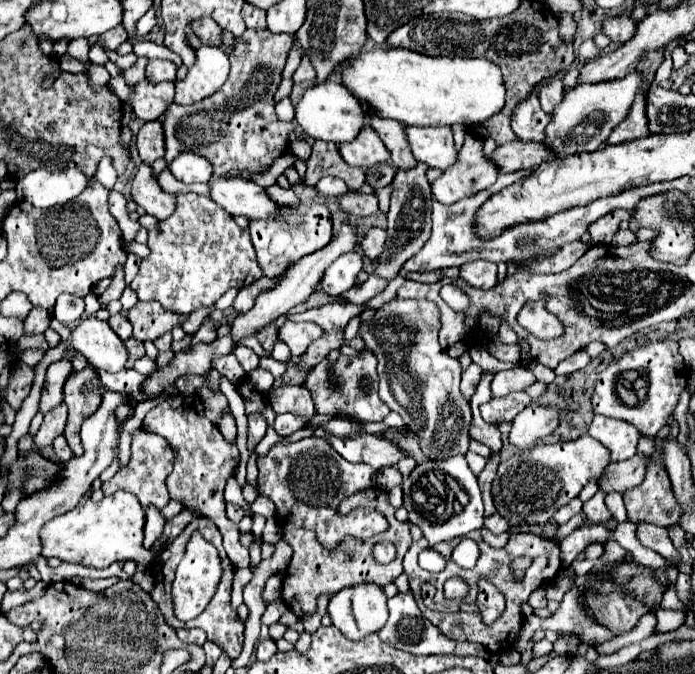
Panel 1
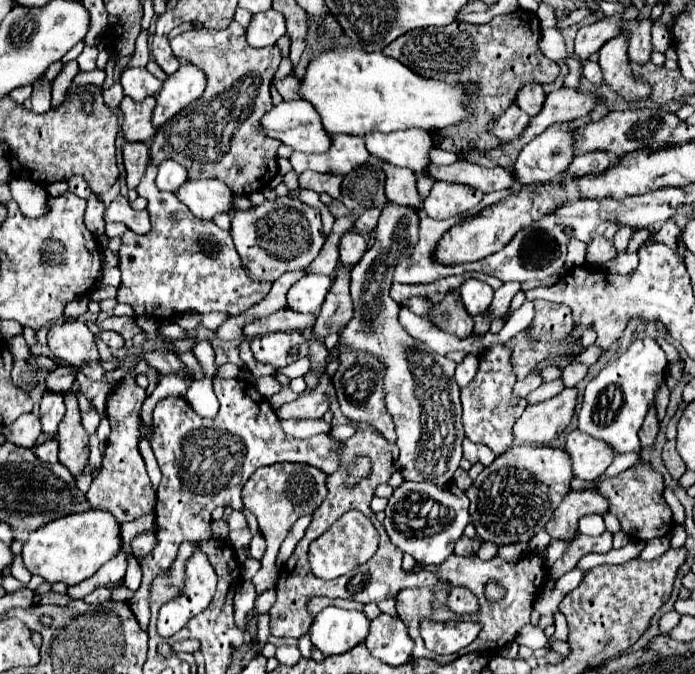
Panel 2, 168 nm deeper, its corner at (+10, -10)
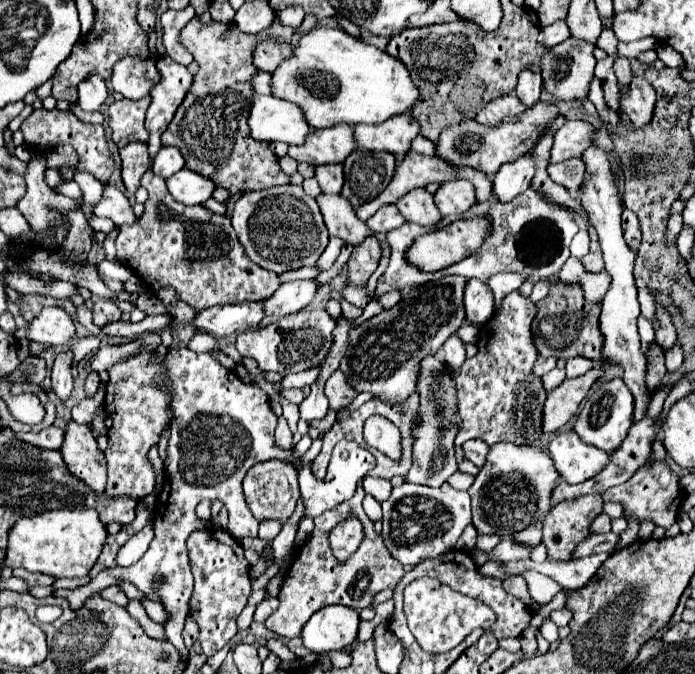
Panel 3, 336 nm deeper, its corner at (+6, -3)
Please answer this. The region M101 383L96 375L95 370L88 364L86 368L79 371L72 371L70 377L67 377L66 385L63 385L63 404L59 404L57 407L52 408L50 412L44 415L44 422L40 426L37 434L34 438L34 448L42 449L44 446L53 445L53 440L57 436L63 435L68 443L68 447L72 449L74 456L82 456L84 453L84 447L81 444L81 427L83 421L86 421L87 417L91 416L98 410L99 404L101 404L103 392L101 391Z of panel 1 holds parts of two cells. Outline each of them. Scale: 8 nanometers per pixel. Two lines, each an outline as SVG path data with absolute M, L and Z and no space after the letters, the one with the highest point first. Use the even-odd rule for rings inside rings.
M89 364L81 372L72 371L70 377L67 377L66 385L63 385L63 403L66 403L68 408L67 424L63 436L66 438L68 447L72 449L74 456L79 457L84 453L79 432L81 432L83 421L86 421L87 417L94 414L98 410L99 404L101 404L103 396L101 387L98 375L96 375L95 370Z
M66 403L59 404L57 407L52 408L43 418L44 422L42 422L40 430L33 436L35 449L42 449L44 446L53 445L53 440L56 439L57 436L63 435L68 418Z

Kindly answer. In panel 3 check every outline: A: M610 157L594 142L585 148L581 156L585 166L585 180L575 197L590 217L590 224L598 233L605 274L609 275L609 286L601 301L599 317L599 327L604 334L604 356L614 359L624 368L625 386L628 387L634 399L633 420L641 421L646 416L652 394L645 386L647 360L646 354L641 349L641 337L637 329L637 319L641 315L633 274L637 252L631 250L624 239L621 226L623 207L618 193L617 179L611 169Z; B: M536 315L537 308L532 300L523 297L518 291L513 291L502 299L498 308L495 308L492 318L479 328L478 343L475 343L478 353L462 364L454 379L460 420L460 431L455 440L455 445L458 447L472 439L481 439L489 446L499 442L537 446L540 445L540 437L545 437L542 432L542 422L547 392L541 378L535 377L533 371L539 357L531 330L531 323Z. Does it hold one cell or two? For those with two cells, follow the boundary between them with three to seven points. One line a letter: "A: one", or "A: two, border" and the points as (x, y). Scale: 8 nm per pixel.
A: one
B: one

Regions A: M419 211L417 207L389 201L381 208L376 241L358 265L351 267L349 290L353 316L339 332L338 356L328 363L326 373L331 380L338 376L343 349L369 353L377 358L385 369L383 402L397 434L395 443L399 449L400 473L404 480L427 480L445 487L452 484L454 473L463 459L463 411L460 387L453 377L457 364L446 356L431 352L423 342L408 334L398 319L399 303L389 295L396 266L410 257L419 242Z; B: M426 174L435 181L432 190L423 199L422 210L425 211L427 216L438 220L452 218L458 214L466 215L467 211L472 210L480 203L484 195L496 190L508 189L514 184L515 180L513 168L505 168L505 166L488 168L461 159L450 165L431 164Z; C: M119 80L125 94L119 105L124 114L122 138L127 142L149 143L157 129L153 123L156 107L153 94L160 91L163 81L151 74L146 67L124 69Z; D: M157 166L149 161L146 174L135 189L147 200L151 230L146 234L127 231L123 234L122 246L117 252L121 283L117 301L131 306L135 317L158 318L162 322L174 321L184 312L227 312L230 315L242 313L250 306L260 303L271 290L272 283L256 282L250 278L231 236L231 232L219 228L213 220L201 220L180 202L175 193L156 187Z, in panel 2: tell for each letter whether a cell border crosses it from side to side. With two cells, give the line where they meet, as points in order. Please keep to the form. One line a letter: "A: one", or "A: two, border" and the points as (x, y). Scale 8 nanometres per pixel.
A: one
B: two, border (435, 181), (442, 179), (472, 185), (485, 194)
C: two, border (153, 95), (147, 95), (141, 100), (125, 96)
D: one

